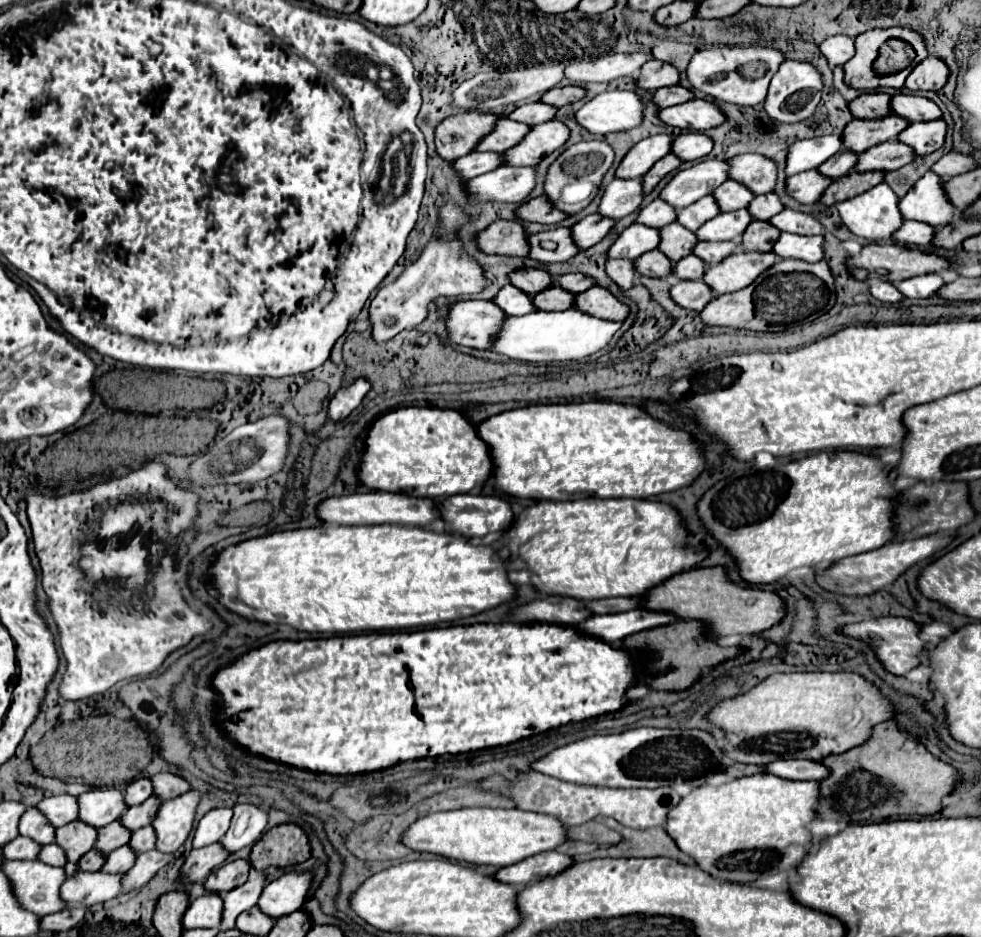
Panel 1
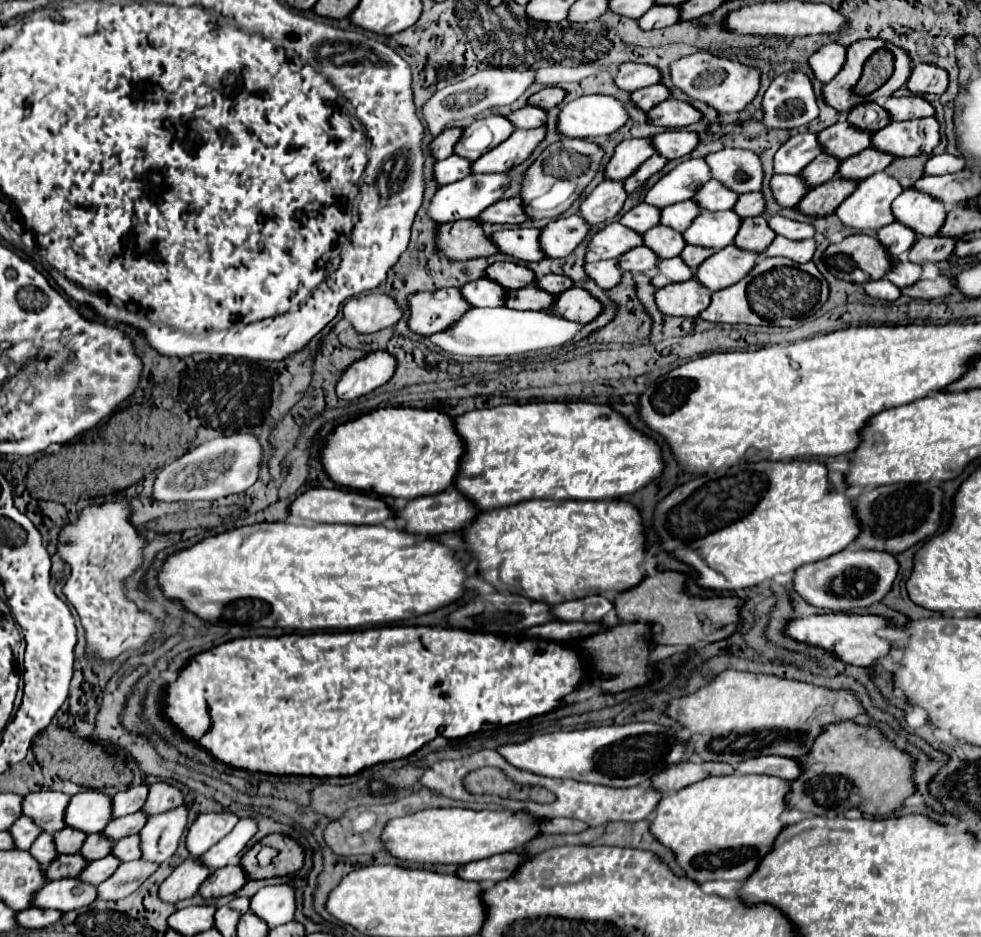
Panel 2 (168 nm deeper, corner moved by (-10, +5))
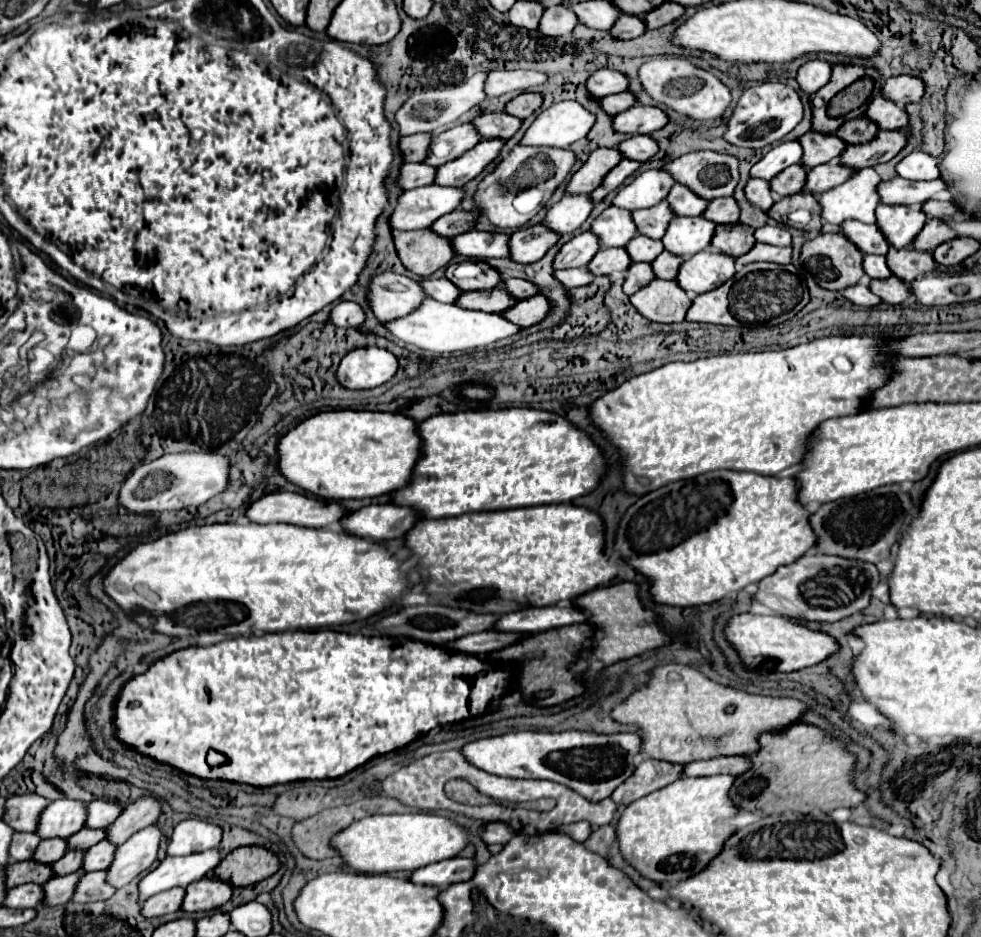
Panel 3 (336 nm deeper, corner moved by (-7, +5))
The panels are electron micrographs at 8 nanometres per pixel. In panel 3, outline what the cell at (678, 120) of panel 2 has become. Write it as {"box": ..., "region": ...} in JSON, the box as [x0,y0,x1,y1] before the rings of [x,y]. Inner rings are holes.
{"box":[614,106,668,134],"region":[[[632,106],[630,110],[614,116],[614,130],[624,134],[650,134],[664,128],[668,114],[656,106]]]}

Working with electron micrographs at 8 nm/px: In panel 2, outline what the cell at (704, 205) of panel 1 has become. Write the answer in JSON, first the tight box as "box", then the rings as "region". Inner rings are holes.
{"box":[659,200,701,232],"region":[[[691,200],[677,202],[677,204],[665,206],[661,210],[659,224],[683,232],[683,230],[687,230],[687,224],[691,224],[691,218],[695,218],[695,214],[701,214],[701,212],[699,212],[699,206],[693,206]]]}

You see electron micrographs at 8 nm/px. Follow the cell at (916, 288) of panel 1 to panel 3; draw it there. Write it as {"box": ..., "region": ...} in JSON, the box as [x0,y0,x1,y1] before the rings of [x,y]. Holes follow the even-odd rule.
{"box":[864,256,894,280],"region":[[[864,256],[864,272],[872,278],[872,280],[882,280],[882,278],[888,278],[888,276],[894,276],[892,270],[888,270],[888,264],[886,264],[886,256]]]}

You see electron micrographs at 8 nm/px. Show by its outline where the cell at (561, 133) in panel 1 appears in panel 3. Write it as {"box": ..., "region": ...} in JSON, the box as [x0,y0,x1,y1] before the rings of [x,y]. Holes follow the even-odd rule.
{"box":[436,138,506,186],"region":[[[490,138],[480,142],[476,148],[472,148],[468,154],[462,154],[460,158],[446,162],[438,168],[436,184],[442,186],[464,186],[472,178],[476,178],[490,162],[496,160],[496,156],[502,152],[506,140],[504,138]]]}

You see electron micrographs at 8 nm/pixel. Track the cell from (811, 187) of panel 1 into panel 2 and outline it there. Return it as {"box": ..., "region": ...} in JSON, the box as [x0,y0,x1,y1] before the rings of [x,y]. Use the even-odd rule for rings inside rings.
{"box":[769,174,807,208],"region":[[[775,174],[769,180],[769,188],[771,188],[777,204],[783,208],[793,208],[799,202],[799,198],[803,198],[803,194],[807,192],[807,186],[803,186],[803,178],[785,176],[785,174],[783,176]]]}

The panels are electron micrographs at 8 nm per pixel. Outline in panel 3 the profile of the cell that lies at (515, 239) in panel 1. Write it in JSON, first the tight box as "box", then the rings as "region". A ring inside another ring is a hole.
{"box":[394,228,456,278],"region":[[[430,228],[414,230],[414,232],[396,232],[394,242],[402,264],[412,274],[424,278],[448,266],[450,260],[456,256],[452,252],[452,240],[440,238]]]}

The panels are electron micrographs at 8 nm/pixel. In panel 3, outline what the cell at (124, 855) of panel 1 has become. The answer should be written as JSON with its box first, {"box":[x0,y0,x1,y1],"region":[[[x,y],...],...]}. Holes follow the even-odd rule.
{"box":[44,870,86,906],"region":[[[78,870],[76,874],[66,874],[66,876],[56,876],[50,878],[50,882],[44,884],[44,892],[46,892],[46,904],[48,906],[58,906],[58,904],[66,904],[68,900],[72,900],[72,894],[76,892],[76,882],[86,874],[86,870]]]}

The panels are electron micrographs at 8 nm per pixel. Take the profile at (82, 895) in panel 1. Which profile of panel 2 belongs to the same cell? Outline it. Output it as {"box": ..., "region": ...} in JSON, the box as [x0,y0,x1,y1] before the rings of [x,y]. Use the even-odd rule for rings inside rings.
{"box":[33,878,95,912],"region":[[[63,878],[55,882],[45,882],[33,896],[35,908],[51,908],[59,912],[89,906],[95,900],[95,886],[77,882],[77,878]]]}

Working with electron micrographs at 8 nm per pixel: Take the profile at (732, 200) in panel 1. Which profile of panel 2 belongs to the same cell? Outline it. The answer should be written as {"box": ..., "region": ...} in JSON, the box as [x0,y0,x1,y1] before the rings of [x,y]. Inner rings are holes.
{"box":[691,180,739,212],"region":[[[709,180],[695,192],[691,200],[701,210],[715,212],[715,210],[731,210],[731,206],[735,206],[735,198],[739,198],[739,194],[727,190],[725,186],[719,186],[719,182],[715,180]]]}

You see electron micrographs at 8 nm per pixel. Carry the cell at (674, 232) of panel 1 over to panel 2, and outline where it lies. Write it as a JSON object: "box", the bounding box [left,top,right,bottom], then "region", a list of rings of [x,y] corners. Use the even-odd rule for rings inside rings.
{"box":[643,226,685,258],"region":[[[653,226],[643,234],[643,244],[657,254],[657,258],[673,258],[679,256],[685,242],[679,232],[667,230],[667,226]]]}

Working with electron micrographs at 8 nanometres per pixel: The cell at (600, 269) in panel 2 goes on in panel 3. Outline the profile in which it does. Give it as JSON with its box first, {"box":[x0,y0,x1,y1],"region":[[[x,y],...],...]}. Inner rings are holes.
{"box":[556,268,594,288],"region":[[[568,268],[568,270],[556,270],[556,278],[568,288],[580,288],[580,286],[588,286],[594,274],[586,268]]]}

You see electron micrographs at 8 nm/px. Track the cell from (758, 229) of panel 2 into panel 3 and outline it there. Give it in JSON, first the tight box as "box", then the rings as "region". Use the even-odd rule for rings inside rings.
{"box":[712,222,754,258],"region":[[[738,222],[728,226],[716,226],[716,234],[712,238],[712,246],[720,248],[724,254],[730,254],[734,258],[746,254],[754,244],[754,228]]]}

